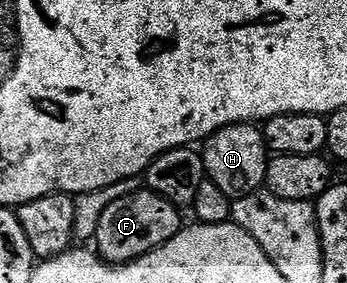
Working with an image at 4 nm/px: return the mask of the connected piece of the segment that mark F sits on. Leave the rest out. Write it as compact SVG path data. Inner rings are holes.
M141 189L132 198L114 201L102 213L94 230L96 243L100 246L99 254L112 265L123 265L131 260L141 259L172 238L172 214L174 211L168 201L147 189Z

